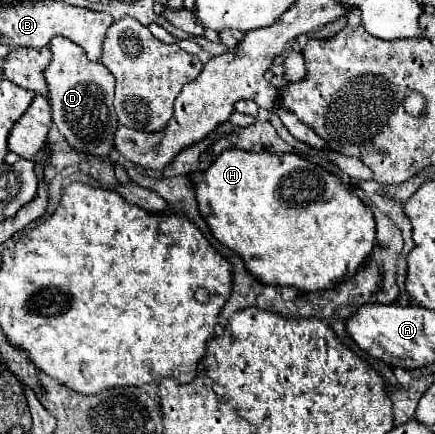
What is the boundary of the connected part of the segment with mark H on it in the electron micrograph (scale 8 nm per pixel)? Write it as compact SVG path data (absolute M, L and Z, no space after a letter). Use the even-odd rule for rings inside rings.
M228 149L224 151L204 173L204 179L196 185L196 199L198 199L198 207L200 207L200 213L206 217L210 229L212 229L212 235L226 247L234 249L236 253L240 253L240 257L244 259L246 267L250 269L250 273L260 281L260 283L266 283L266 285L290 285L290 287L296 287L298 291L306 293L306 291L318 291L318 289L330 289L338 283L344 283L348 281L366 261L366 257L372 253L372 247L376 245L376 221L372 219L372 209L368 205L364 205L356 195L354 191L342 183L332 171L320 167L318 163L314 161L308 161L300 155L294 155L294 153L284 153L284 155L276 155L276 153L268 153L268 151L262 151L262 153L250 153L250 151L242 151L242 149Z

